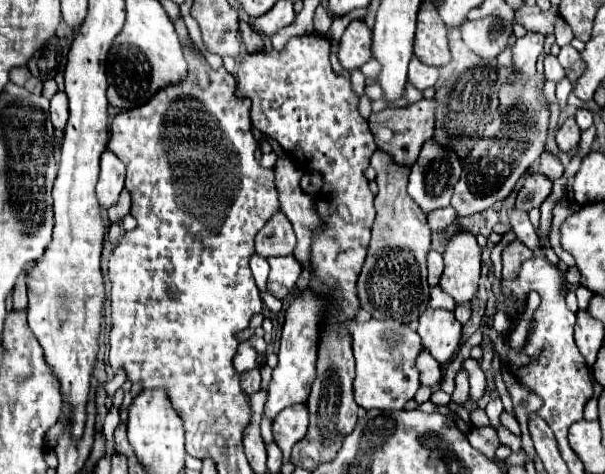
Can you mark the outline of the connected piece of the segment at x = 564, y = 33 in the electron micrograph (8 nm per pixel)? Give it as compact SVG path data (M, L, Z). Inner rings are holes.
M559 18L555 24L554 36L555 42L560 47L570 44L574 38L570 26L562 18Z

